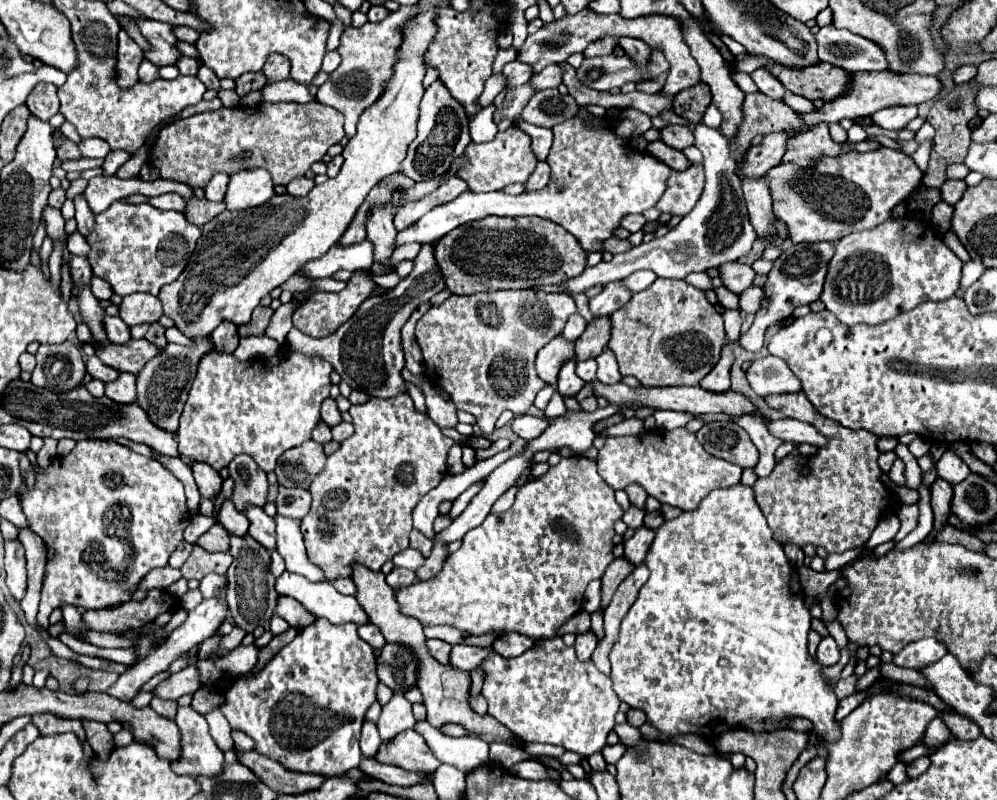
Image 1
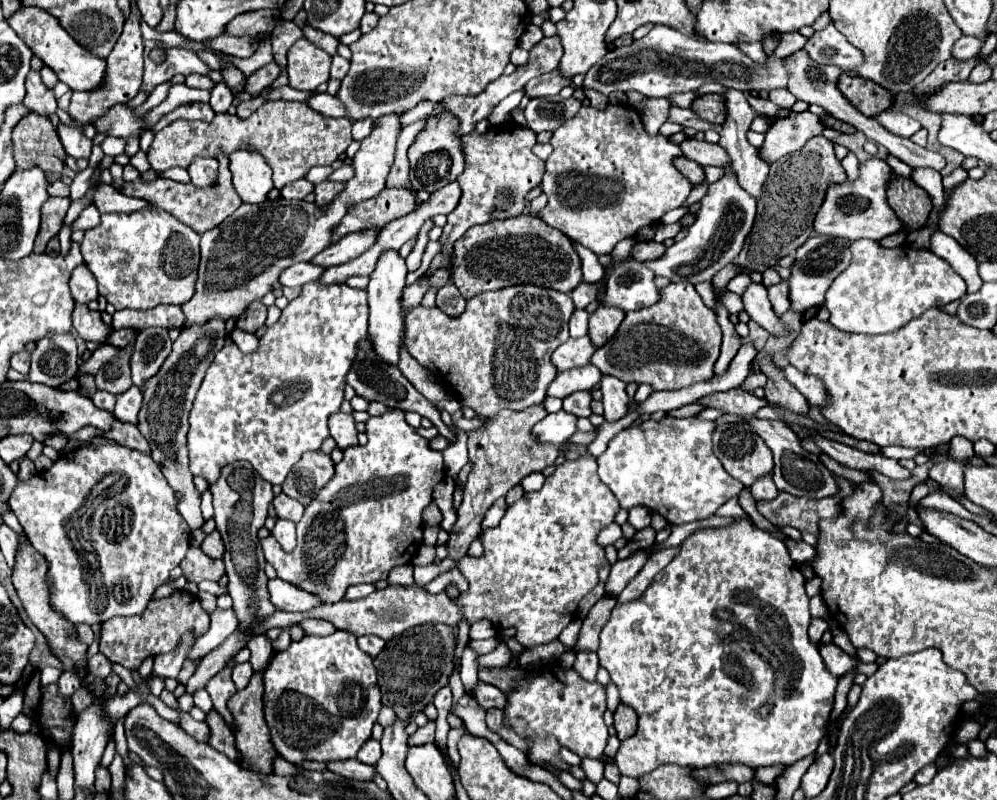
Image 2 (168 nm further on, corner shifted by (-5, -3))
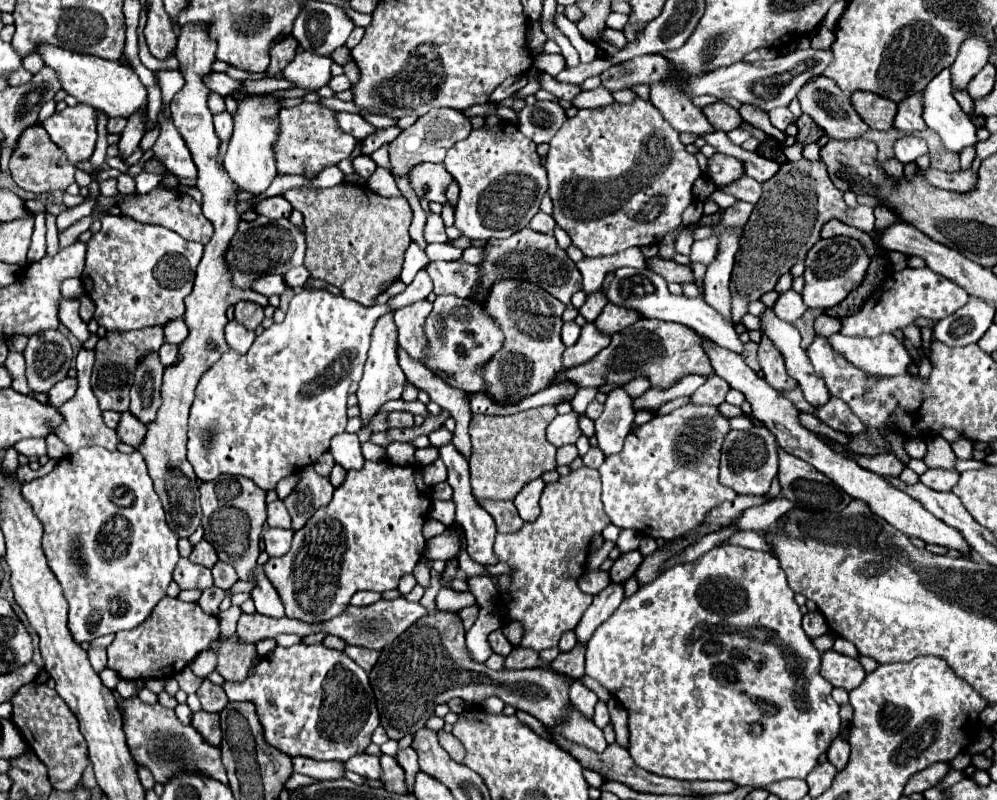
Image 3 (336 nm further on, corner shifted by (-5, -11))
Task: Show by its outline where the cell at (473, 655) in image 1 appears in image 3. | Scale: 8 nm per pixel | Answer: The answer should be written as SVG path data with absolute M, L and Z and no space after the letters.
M514 648L506 660L504 660L504 668L534 668L534 666L540 666L544 668L544 664L540 662L540 656L536 652L530 652L526 648Z

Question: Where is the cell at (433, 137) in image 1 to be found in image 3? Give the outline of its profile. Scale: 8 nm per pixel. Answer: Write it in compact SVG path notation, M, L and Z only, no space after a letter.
M422 162L410 170L410 186L418 198L446 202L446 188L454 182L454 176L444 168L444 164Z

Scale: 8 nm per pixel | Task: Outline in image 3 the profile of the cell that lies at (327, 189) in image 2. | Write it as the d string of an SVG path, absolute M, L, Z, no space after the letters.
M342 182L326 190L314 190L314 188L290 190L282 196L290 200L290 204L304 214L306 242L308 242L304 266L310 270L312 278L326 280L328 284L340 288L346 298L372 306L372 298L380 292L380 286L400 276L404 252L410 244L408 226L410 226L412 210L406 198L382 198L366 186L356 186L348 182Z

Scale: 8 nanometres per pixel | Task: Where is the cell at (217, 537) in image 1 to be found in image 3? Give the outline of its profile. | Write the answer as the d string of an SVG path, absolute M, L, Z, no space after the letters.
M200 540L200 542L194 546L194 550L192 550L192 554L190 554L190 560L192 560L194 564L212 568L212 566L218 562L218 556L216 556L216 550L212 548L210 542Z

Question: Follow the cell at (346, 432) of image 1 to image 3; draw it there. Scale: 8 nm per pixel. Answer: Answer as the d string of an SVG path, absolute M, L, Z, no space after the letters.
M368 441L361 445L361 450L366 460L384 460L386 458L386 449Z

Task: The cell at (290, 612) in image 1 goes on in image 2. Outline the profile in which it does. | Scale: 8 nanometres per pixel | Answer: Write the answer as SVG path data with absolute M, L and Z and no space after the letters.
M304 620L300 626L306 630L306 634L314 636L330 636L336 632L336 628L326 620Z

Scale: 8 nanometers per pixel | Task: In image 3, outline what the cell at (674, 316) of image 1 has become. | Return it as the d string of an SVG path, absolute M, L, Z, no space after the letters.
M640 318L622 332L616 332L612 336L612 342L594 360L590 360L590 364L562 370L560 374L570 376L570 380L580 386L624 386L634 378L648 378L654 388L670 388L688 374L698 374L704 378L710 378L714 374L710 356L704 350L704 342L706 336L694 332L684 324Z

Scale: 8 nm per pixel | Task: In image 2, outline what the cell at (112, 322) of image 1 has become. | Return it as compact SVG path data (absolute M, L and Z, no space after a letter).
M74 304L72 326L84 340L92 340L92 342L102 342L112 332L112 326L104 326L100 312L92 312L84 304Z

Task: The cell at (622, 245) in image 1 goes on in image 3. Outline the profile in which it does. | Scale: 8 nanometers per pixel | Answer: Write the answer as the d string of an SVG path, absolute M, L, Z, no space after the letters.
M652 256L648 258L648 268L656 274L660 274L662 278L666 278L668 282L686 282L686 280L694 280L694 274L688 266L676 264L672 260L660 258L660 256Z

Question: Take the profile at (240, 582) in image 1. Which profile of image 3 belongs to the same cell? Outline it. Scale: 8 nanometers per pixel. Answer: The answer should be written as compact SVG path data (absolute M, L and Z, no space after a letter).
M220 476L216 480L204 482L200 486L202 504L202 526L206 530L204 538L214 546L218 558L234 566L238 580L250 580L252 570L258 566L256 558L260 554L258 542L260 532L266 522L266 492L258 488L250 478L244 476Z

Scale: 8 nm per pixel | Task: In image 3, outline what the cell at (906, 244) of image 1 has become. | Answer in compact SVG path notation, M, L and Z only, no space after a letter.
M904 268L900 272L894 272L888 276L880 288L862 304L858 314L840 318L842 328L840 334L854 336L854 338L874 338L880 334L892 334L894 330L904 330L906 326L914 324L916 318L932 318L942 320L950 314L954 314L960 306L968 302L968 294L962 292L962 288L948 280L946 276L924 268Z

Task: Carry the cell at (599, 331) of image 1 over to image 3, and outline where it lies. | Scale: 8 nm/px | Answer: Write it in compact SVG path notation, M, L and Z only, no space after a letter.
M608 302L606 308L602 310L602 314L594 320L594 326L598 328L598 332L602 332L606 336L612 336L618 330L624 330L626 326L634 324L638 318L640 318L638 312L628 310L628 308L620 308L620 306Z

